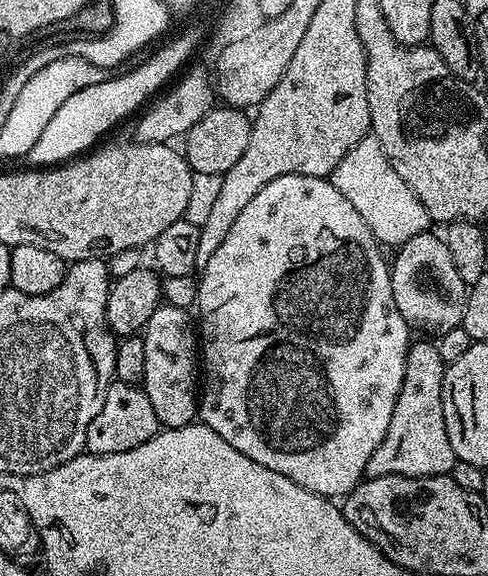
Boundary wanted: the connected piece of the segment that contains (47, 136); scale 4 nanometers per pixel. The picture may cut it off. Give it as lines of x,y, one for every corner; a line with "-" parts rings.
185,30
178,38
171,39
166,46
159,47
150,56
149,62
143,63
142,66
137,66
118,78
117,75
111,76
103,80
103,84
91,84
91,88
83,88
83,92
75,92
75,96
68,98
59,107
59,112
51,116
47,128
43,128
39,140
35,140
35,148
31,148
27,155
28,165
33,168
52,168
96,147
112,126
119,125
128,114
136,115
170,81
168,78
196,52
200,42
199,31

